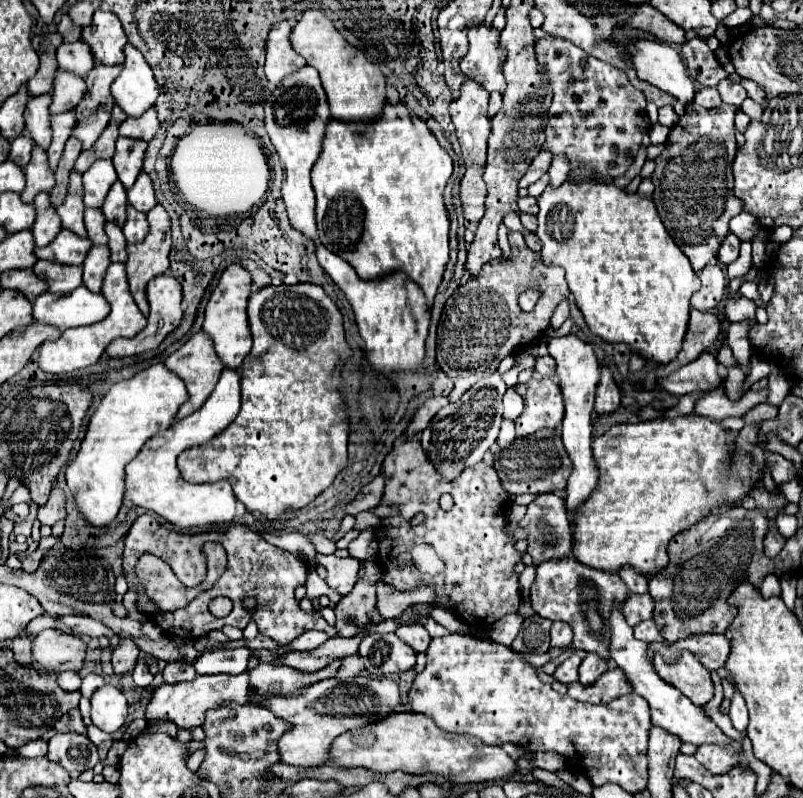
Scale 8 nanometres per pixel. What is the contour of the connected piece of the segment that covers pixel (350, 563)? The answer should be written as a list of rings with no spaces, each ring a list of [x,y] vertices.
[[[318,554],[318,565],[326,567],[326,583],[340,595],[350,593],[358,581],[360,561],[354,557],[340,559],[336,555]]]

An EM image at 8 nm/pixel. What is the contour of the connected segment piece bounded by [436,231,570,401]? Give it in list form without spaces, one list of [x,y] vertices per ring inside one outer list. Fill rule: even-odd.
[[[510,231],[508,241],[512,245],[512,259],[484,265],[480,275],[460,285],[444,305],[442,319],[438,323],[436,361],[440,369],[454,381],[450,401],[458,401],[482,377],[494,373],[506,355],[524,351],[528,345],[540,339],[544,329],[548,329],[550,317],[558,303],[570,295],[564,281],[564,271],[560,267],[542,265],[538,253],[526,247],[522,233]],[[526,289],[540,291],[540,299],[530,313],[522,311],[518,305],[518,297]]]

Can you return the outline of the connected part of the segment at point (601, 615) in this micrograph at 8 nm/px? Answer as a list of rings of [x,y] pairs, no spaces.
[[[568,557],[564,561],[546,561],[536,567],[530,603],[538,615],[550,621],[566,621],[572,627],[574,649],[594,651],[608,659],[608,611],[612,609],[612,597],[620,597],[622,603],[628,593],[630,591],[624,589],[624,583],[616,573],[596,571],[578,563],[574,557]]]

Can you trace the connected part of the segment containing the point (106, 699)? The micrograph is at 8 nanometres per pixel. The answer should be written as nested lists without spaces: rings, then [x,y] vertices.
[[[104,685],[92,695],[90,703],[92,703],[90,717],[98,729],[106,733],[116,733],[124,725],[128,715],[128,703],[120,689]]]

